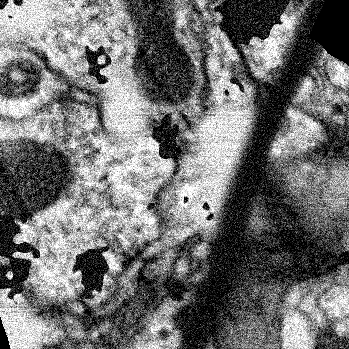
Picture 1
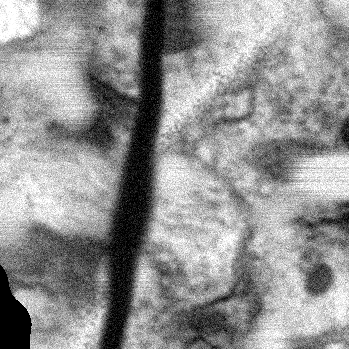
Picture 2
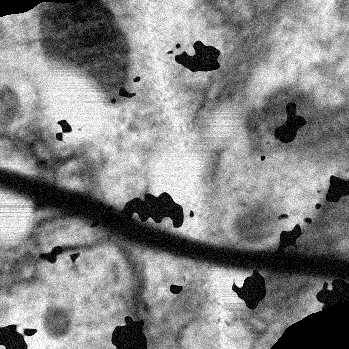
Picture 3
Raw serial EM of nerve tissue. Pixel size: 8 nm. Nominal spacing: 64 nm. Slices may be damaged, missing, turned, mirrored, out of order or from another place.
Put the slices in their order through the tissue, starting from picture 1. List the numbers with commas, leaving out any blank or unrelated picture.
1, 3, 2

